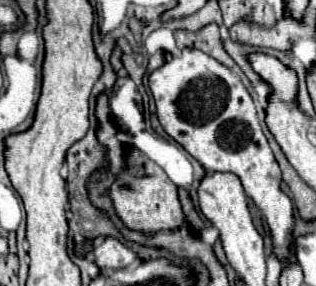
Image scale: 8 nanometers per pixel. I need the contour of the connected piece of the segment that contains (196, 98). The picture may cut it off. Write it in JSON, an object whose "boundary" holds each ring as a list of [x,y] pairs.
{"boundary":[[[184,49],[178,57],[168,59],[162,67],[152,71],[148,77],[148,85],[154,95],[158,119],[160,119],[160,125],[164,127],[164,131],[176,143],[180,143],[194,159],[198,159],[206,171],[232,171],[240,177],[246,195],[256,203],[262,217],[266,219],[272,253],[284,253],[284,249],[288,249],[288,245],[292,245],[292,229],[296,223],[294,205],[280,187],[280,183],[282,183],[280,167],[278,167],[278,163],[272,155],[272,149],[262,133],[252,97],[246,91],[246,87],[242,85],[240,77],[234,75],[228,67],[224,67],[214,57],[206,55],[204,51]]]}

